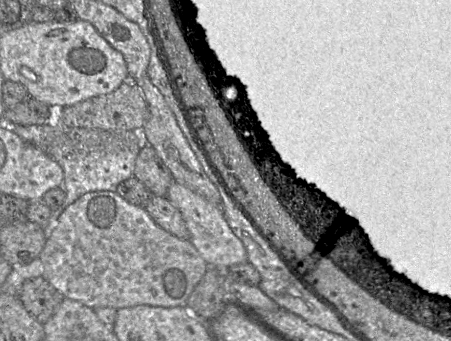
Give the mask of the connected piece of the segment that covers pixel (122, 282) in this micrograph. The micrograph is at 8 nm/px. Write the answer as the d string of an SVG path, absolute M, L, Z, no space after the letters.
M113 191L89 192L78 198L69 205L58 219L57 226L46 239L44 248L39 256L43 264L43 277L55 287L65 298L76 300L90 308L112 307L119 309L135 305L149 305L160 307L186 307L187 299L190 294L210 268L204 261L196 248L189 240L182 240L168 233L159 227L145 210L144 206L136 206Z

